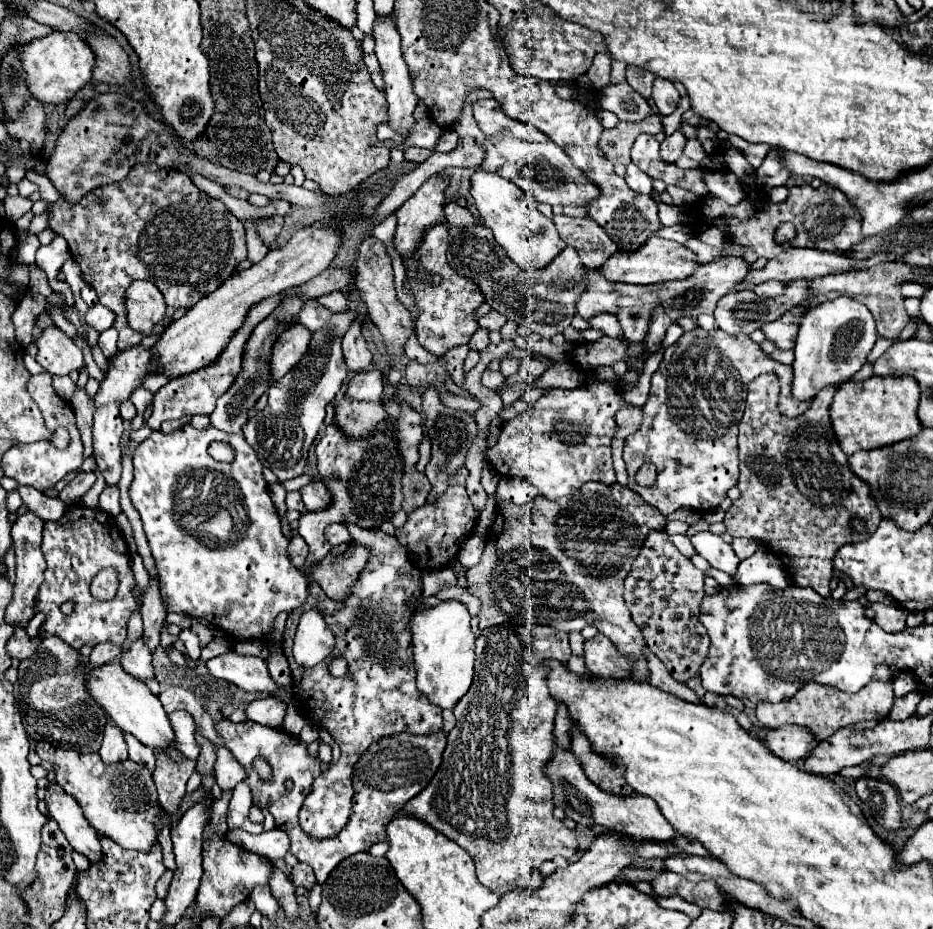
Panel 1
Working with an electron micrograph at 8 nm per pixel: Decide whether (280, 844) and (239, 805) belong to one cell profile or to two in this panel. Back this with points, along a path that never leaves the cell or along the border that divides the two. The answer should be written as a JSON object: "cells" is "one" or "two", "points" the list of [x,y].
{"cells":"two","points":[[229,831],[245,830],[246,832],[252,834],[259,834],[264,831]]}

